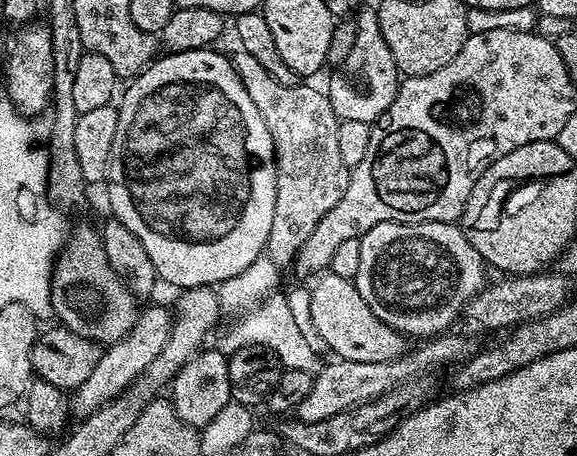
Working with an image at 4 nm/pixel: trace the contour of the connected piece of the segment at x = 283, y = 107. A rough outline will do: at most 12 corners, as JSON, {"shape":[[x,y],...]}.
{"shape":[[236,63],[276,153],[267,258],[287,268],[350,168],[316,87]]}

